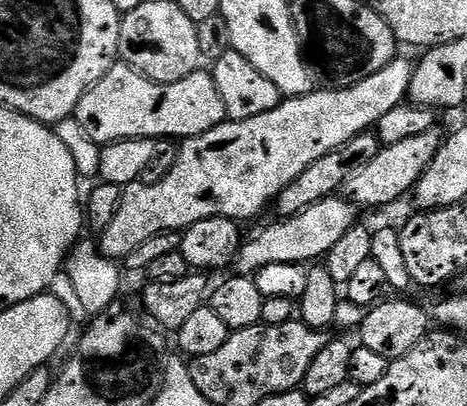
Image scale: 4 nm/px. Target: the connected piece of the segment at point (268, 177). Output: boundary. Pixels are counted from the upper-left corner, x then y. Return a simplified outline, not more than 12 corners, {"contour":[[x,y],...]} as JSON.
{"contour":[[394,57],[346,89],[283,99],[180,142],[124,186],[101,254],[246,223],[315,159],[408,98]]}

